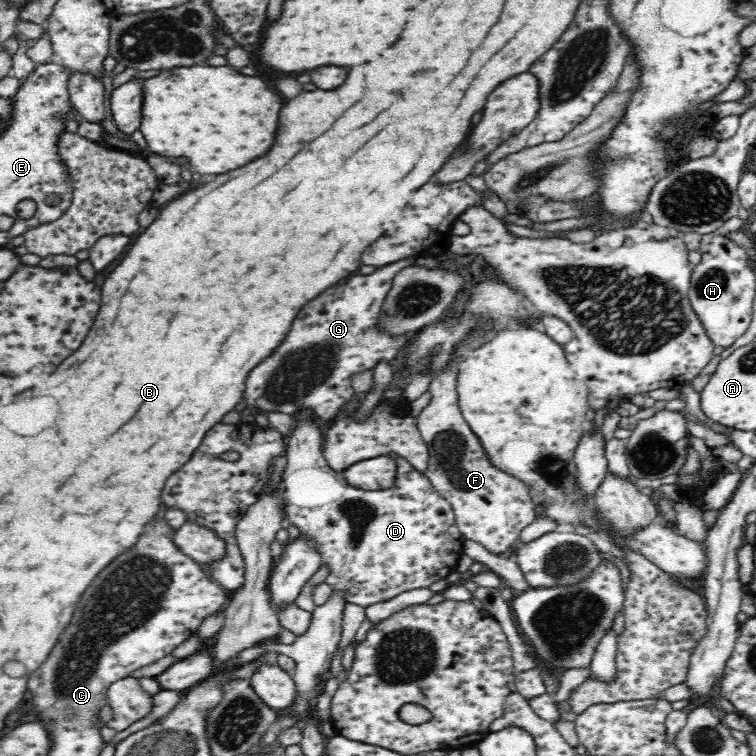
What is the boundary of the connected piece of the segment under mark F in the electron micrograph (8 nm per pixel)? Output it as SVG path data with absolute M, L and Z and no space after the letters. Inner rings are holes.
M448 366L440 376L432 379L431 401L416 420L429 452L424 474L438 494L451 504L464 538L480 543L495 555L510 555L520 532L536 518L529 488L490 464L478 437L462 416L456 390L457 372L458 366Z

